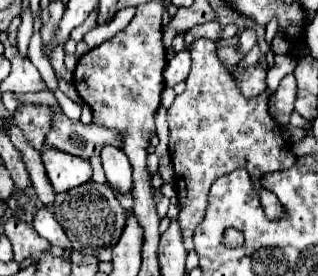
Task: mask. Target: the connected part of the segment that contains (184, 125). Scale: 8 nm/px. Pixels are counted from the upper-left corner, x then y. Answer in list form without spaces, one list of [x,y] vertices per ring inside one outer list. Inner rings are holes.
[[[200,37],[190,47],[192,69],[186,79],[186,91],[176,95],[172,107],[168,109],[168,125],[170,125],[170,157],[174,165],[174,185],[180,201],[178,223],[184,237],[184,247],[188,251],[194,249],[192,233],[202,223],[208,207],[208,191],[212,183],[232,173],[234,169],[246,169],[260,196],[260,203],[268,219],[282,219],[286,215],[284,205],[276,195],[260,185],[264,173],[290,169],[296,163],[296,157],[280,137],[280,125],[268,113],[268,95],[244,97],[236,85],[236,79],[226,73],[226,67],[220,63],[216,55],[216,45],[212,39]]]

